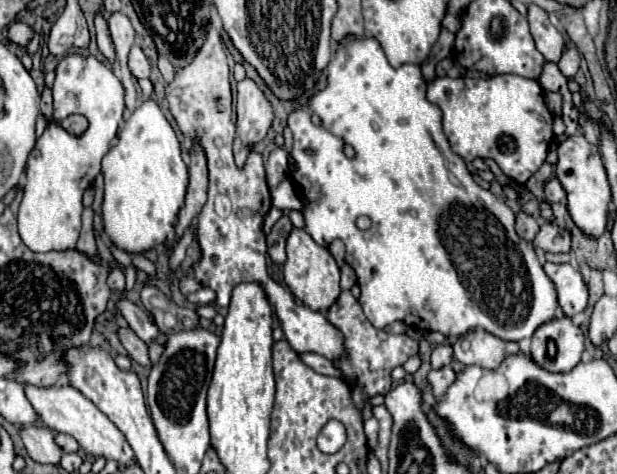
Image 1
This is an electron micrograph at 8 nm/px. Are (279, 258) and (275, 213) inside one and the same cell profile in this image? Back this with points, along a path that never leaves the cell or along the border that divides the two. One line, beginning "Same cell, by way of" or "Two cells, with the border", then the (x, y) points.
Two cells, with the border (266, 236), (270, 234), (274, 224), (286, 212)

